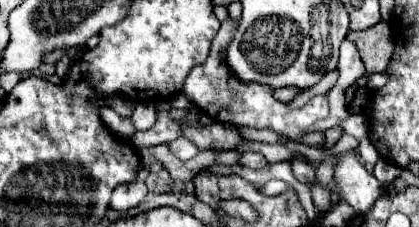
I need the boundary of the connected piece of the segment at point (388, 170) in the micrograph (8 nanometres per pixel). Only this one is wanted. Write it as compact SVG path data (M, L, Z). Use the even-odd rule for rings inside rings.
M380 158L378 164L376 164L376 178L378 178L382 184L394 182L400 172L402 172L402 168L398 168L398 166L394 166L394 164L388 164L388 162L382 160L382 158Z

